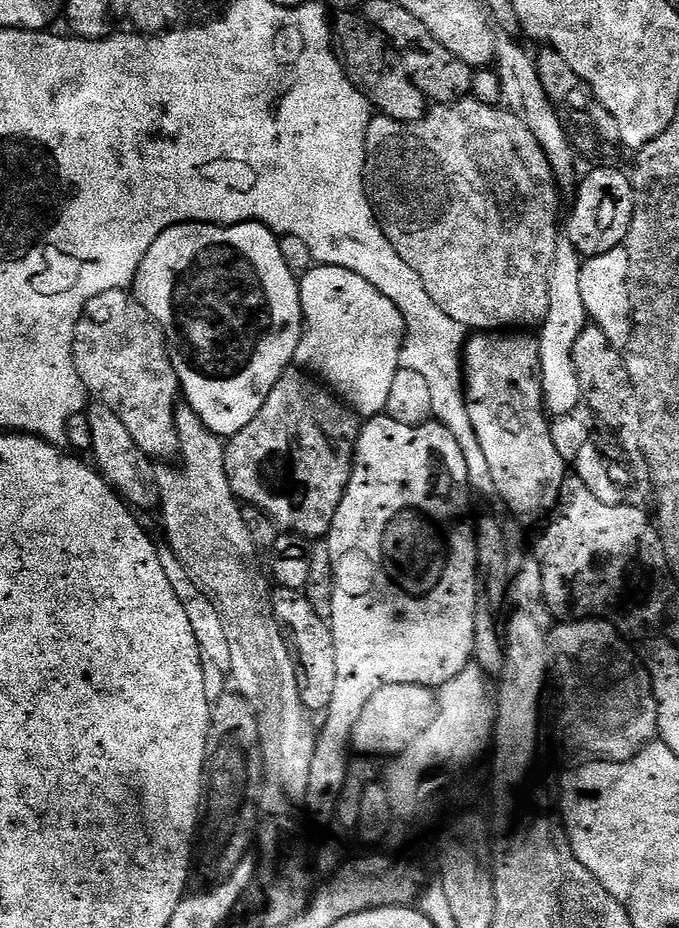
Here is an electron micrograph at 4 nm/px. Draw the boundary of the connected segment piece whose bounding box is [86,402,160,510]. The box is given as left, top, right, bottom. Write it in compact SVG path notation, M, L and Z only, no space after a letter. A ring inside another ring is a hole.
M92 402L87 405L88 421L90 430L94 437L94 446L91 455L94 459L95 467L101 476L117 489L125 501L133 509L152 508L155 509L160 503L160 491L158 490L157 465L151 456L140 449L138 442L134 442L130 430L126 430L126 425L110 406L99 402Z

